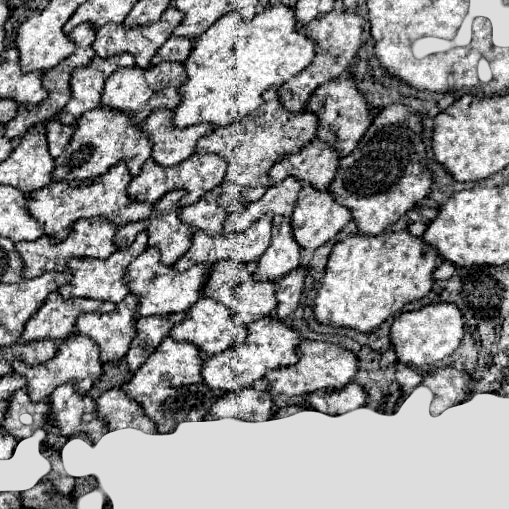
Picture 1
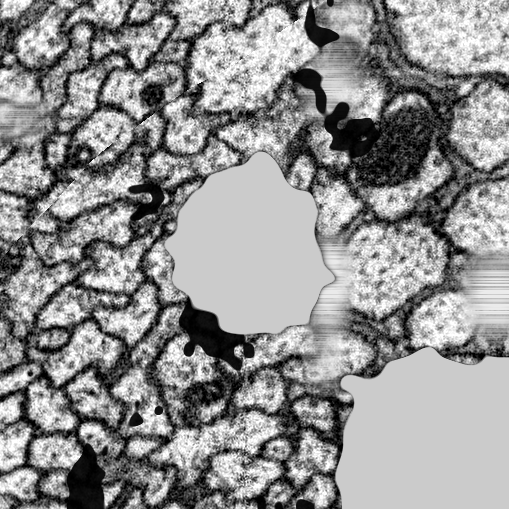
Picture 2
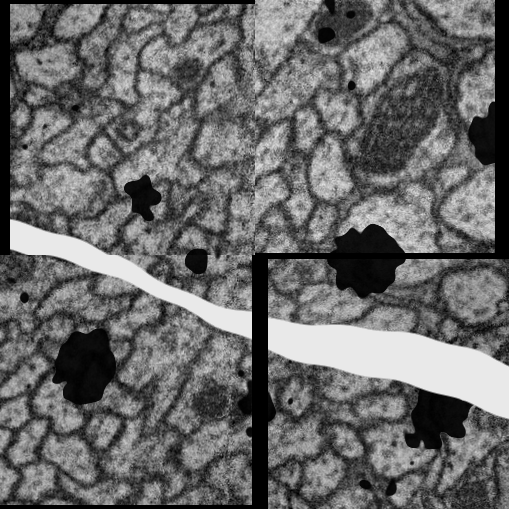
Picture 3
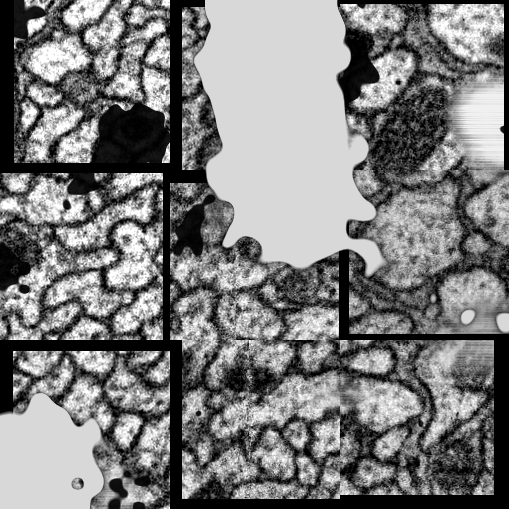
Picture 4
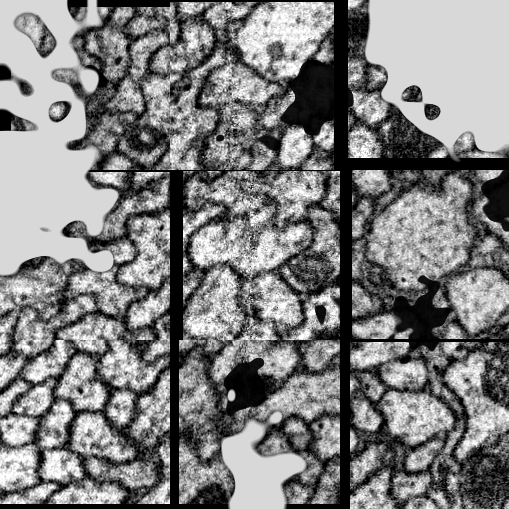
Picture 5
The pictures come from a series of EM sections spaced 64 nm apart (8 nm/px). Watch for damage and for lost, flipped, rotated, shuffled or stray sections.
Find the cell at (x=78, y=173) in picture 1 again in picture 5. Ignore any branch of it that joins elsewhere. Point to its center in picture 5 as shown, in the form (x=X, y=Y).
(x=147, y=139)

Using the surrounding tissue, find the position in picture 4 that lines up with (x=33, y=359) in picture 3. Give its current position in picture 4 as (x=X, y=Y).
(x=52, y=366)

